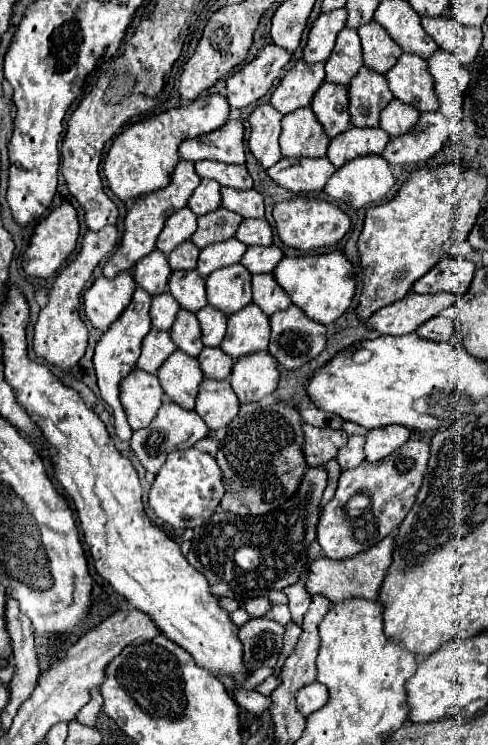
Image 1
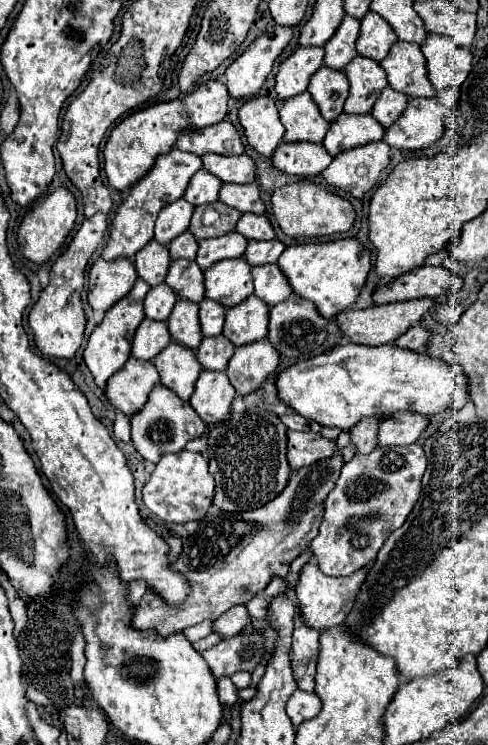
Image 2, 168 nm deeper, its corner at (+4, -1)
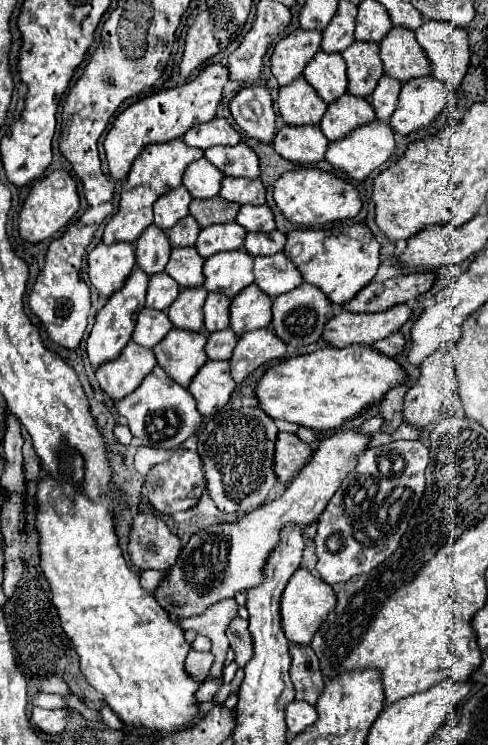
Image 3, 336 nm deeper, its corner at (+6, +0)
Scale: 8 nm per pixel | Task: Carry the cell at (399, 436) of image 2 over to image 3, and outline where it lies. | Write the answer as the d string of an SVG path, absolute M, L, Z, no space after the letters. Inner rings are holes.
M453 346L439 348L435 354L423 360L419 380L405 396L405 422L411 422L419 428L427 428L431 422L437 420L443 400L441 380L451 374L451 348Z

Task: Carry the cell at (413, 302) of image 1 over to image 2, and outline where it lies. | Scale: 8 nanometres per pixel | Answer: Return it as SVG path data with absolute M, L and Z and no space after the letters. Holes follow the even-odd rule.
M429 297L423 299L411 299L411 301L403 301L403 303L393 303L393 305L375 305L369 309L349 309L339 313L335 319L339 323L339 327L343 329L343 333L353 341L353 343L365 343L365 345L385 345L385 343L393 343L395 339L399 339L409 327L417 325L425 313L429 313L435 307L435 301Z

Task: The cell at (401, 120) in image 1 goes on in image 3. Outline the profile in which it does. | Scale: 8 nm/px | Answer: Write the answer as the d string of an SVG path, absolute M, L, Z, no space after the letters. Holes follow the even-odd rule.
M387 74L379 80L375 92L371 94L371 104L375 108L375 116L381 122L389 122L393 110L397 108L397 98L401 92L401 82L391 80Z

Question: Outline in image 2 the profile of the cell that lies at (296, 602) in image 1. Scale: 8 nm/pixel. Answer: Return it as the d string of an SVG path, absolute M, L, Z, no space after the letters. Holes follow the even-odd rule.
M297 613L293 635L293 655L291 655L291 667L293 667L293 677L297 685L303 691L313 691L315 689L315 665L317 665L317 649L319 649L319 631L317 629L307 629L301 613Z

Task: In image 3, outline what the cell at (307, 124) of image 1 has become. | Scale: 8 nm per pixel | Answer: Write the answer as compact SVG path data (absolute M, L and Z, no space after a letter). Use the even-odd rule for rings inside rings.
M303 76L279 88L277 104L283 122L291 126L319 124L327 110L327 104L317 96L313 86Z

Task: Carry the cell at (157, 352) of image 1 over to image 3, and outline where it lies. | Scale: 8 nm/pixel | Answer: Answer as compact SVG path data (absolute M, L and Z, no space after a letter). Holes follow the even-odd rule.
M143 308L137 316L137 326L133 332L133 340L145 348L153 348L155 344L161 342L161 338L165 338L165 334L171 330L171 320L167 316L167 312L159 312L159 310L151 310L151 308Z

